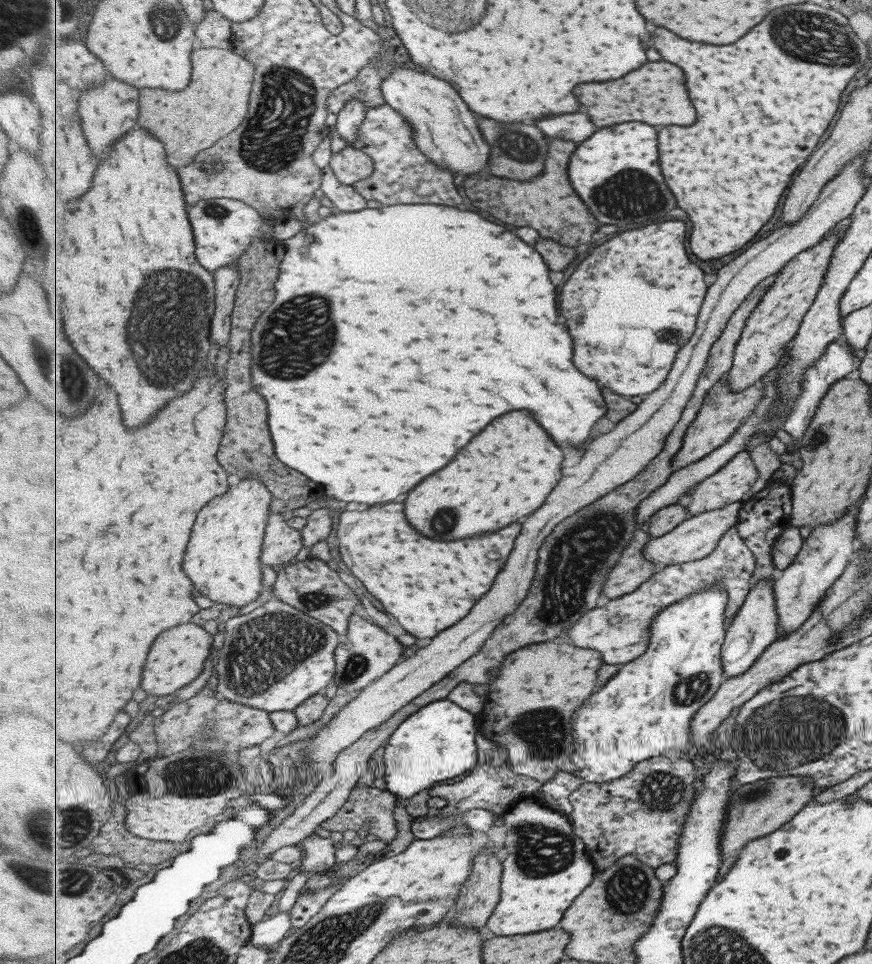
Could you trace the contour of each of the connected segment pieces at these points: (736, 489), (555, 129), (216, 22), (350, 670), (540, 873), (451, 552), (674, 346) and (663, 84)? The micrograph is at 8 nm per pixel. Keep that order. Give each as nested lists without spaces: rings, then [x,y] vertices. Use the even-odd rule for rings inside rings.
[[[749,451],[737,454],[717,474],[694,488],[687,509],[691,516],[695,516],[739,502],[757,480],[759,470]]]
[[[563,114],[563,116],[553,116],[537,122],[541,130],[549,136],[557,136],[563,140],[573,140],[573,142],[585,142],[589,140],[599,128],[591,122],[587,114]]]
[[[214,9],[205,10],[205,20],[196,27],[196,38],[196,46],[234,49],[232,22]]]
[[[355,614],[349,622],[349,632],[341,638],[340,646],[337,646],[334,682],[340,692],[362,691],[379,677],[387,674],[401,660],[401,656],[403,646],[395,636],[387,634],[383,628]]]
[[[531,794],[512,806],[504,816],[504,823],[507,834],[503,898],[487,926],[497,936],[551,930],[561,922],[573,900],[593,882],[595,866],[587,856],[585,841],[576,836],[569,816],[545,807]]]
[[[403,504],[377,506],[365,512],[343,512],[339,518],[339,540],[341,552],[347,566],[363,580],[371,594],[375,594],[389,614],[393,614],[399,624],[417,638],[435,638],[439,632],[463,620],[473,606],[491,590],[495,578],[507,564],[507,558],[515,546],[517,536],[521,534],[521,524],[515,522],[505,530],[481,538],[457,540],[457,542],[435,542],[421,536],[405,518]]]
[[[671,220],[623,232],[595,248],[593,254],[579,264],[579,270],[567,280],[561,292],[561,314],[577,338],[577,366],[581,366],[585,374],[593,374],[603,386],[619,394],[638,399],[655,393],[666,382],[677,352],[695,334],[697,318],[709,290],[705,272],[691,262],[687,252],[687,224]]]
[[[649,62],[641,70],[629,74],[629,80],[621,78],[617,82],[593,82],[579,86],[577,98],[581,98],[585,108],[589,108],[589,114],[597,126],[613,126],[623,122],[693,126],[697,122],[697,110],[689,98],[685,72],[671,62]]]

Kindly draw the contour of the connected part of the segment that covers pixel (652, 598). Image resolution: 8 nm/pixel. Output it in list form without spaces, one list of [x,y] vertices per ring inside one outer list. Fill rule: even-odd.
[[[735,524],[723,538],[716,550],[708,557],[671,565],[661,569],[653,578],[644,582],[634,593],[622,598],[611,599],[602,607],[593,608],[587,612],[569,632],[567,638],[580,648],[597,650],[603,655],[607,664],[617,666],[633,662],[643,656],[651,642],[651,624],[653,620],[669,608],[671,604],[690,598],[705,588],[717,586],[727,590],[728,595],[728,625],[731,625],[737,612],[745,602],[748,602],[749,592],[753,588],[757,557],[741,538],[738,524]]]

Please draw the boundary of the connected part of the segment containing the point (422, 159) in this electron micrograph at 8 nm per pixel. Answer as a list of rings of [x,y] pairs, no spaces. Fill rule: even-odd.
[[[391,105],[369,108],[354,146],[371,156],[375,163],[375,172],[371,177],[358,181],[353,187],[367,200],[376,200],[387,206],[404,204],[459,206],[463,202],[463,196],[457,192],[457,186],[453,184],[453,174],[449,170],[437,168],[433,160],[419,150],[413,133],[415,130],[411,122],[407,122]]]

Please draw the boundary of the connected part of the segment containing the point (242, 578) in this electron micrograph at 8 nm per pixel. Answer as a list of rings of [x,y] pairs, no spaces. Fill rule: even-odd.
[[[247,477],[201,510],[197,530],[193,530],[193,546],[189,546],[189,558],[185,558],[185,570],[189,570],[199,594],[205,594],[215,603],[239,608],[259,601],[265,587],[261,552],[264,552],[267,520],[273,513],[272,502],[269,486],[257,477]]]

